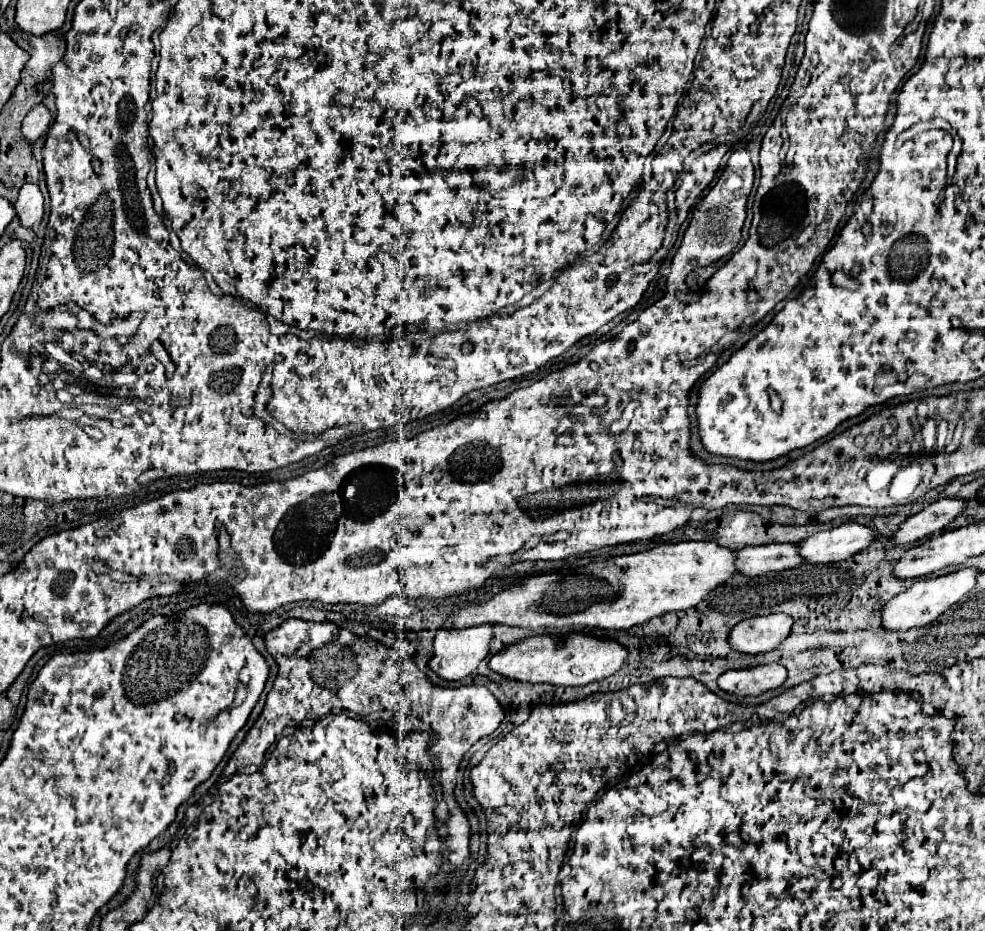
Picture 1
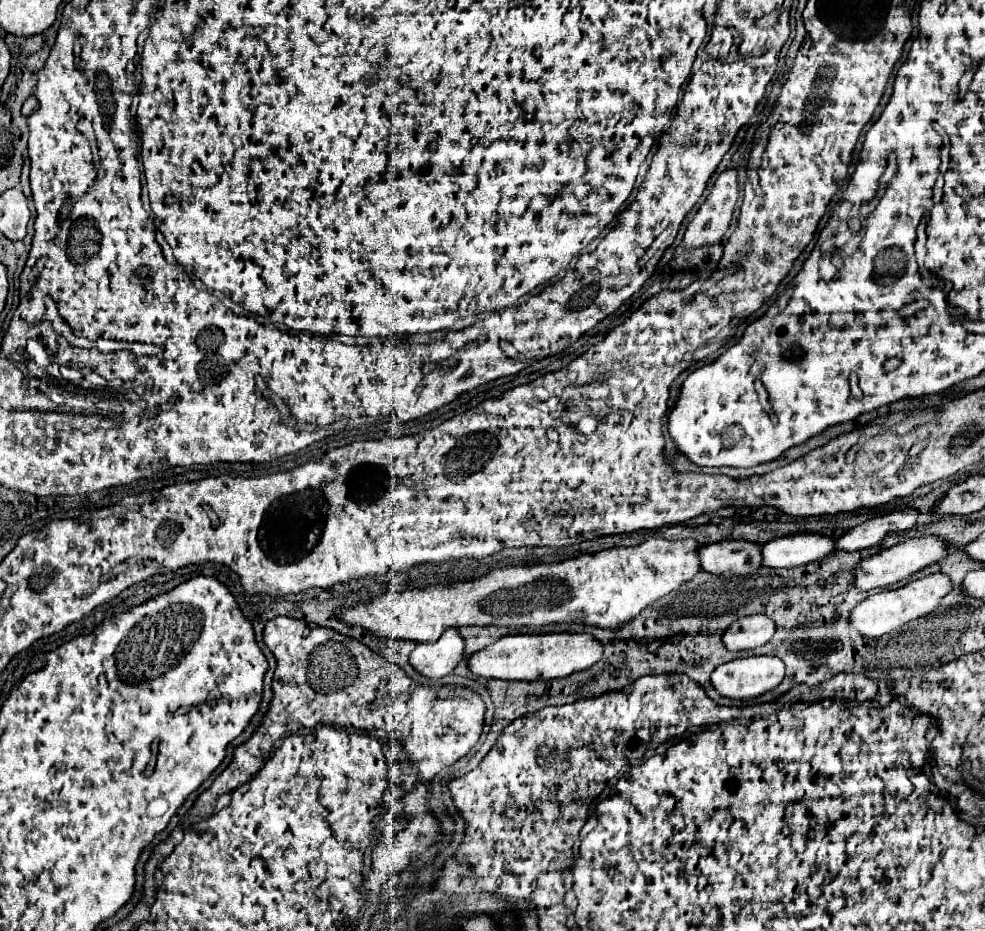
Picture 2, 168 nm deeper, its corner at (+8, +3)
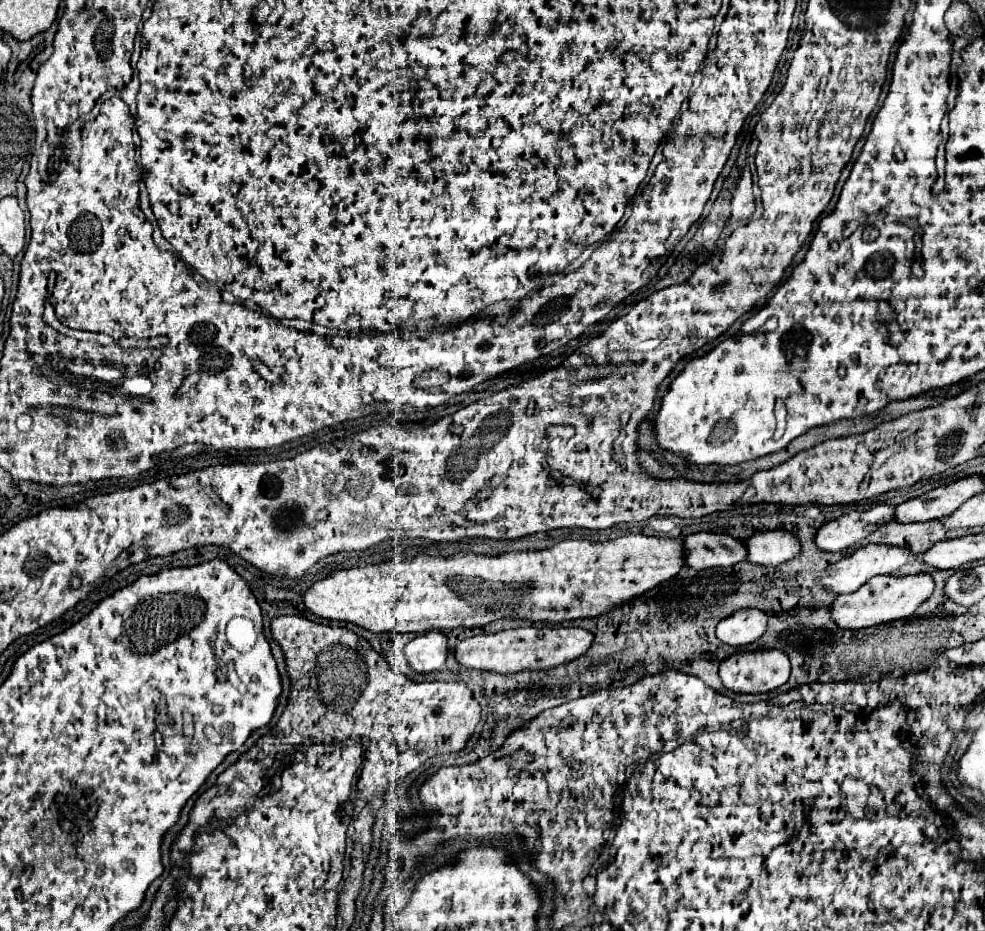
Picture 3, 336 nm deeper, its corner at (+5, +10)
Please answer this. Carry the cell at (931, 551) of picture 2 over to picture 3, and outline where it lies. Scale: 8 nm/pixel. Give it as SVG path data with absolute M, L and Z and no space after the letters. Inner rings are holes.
M868 544L856 552L852 552L850 556L846 556L844 560L836 562L832 568L828 568L822 574L822 584L836 592L836 594L848 594L848 592L856 592L864 582L868 582L874 576L880 574L894 574L896 570L900 570L904 564L910 562L910 558L914 558L910 546L888 546L888 544Z

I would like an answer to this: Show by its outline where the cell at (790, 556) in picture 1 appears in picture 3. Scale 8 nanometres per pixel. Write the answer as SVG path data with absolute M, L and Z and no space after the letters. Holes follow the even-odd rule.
M696 532L684 536L684 552L694 570L734 566L748 558L744 540L714 532Z

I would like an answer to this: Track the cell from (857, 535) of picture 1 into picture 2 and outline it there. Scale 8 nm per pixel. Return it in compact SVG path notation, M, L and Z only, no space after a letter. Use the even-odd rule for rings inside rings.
M819 533L775 537L761 547L763 565L771 569L781 569L781 567L793 569L823 559L833 551L833 547L835 547L835 539Z

